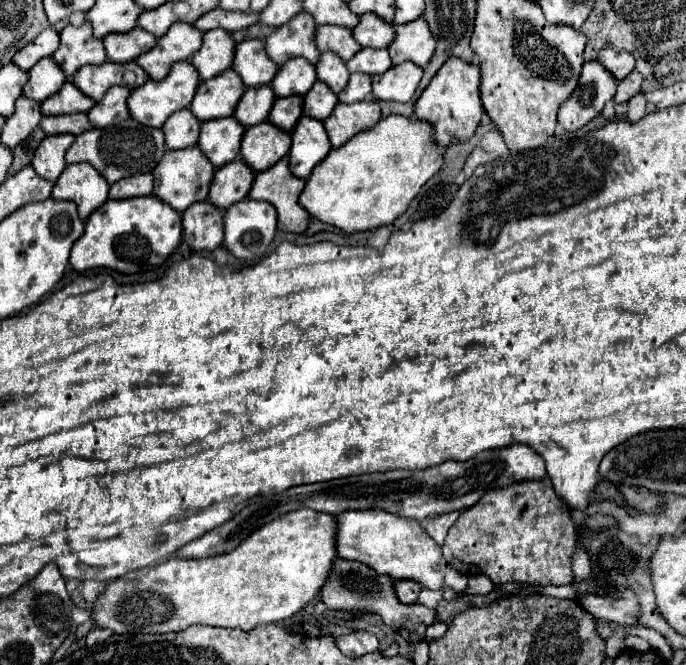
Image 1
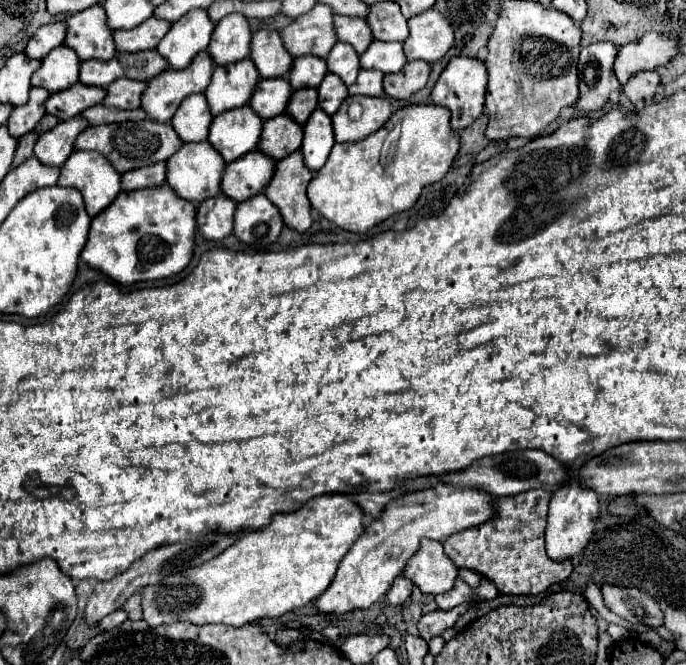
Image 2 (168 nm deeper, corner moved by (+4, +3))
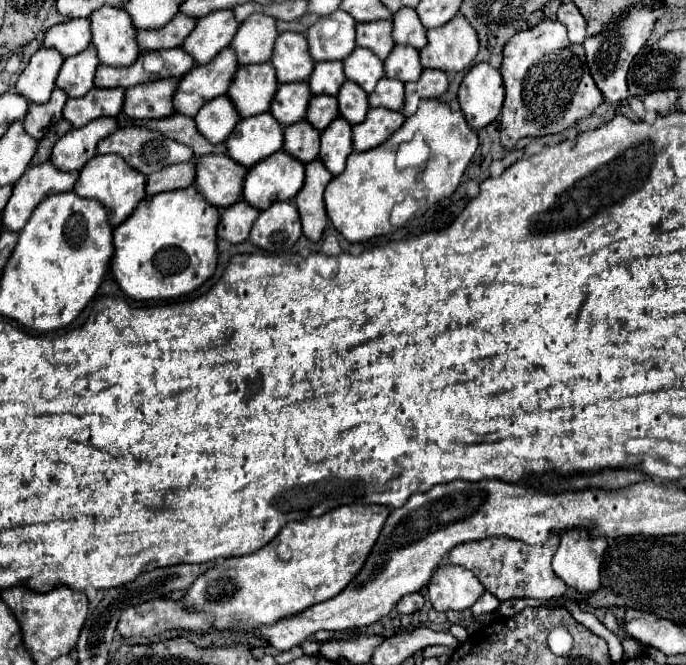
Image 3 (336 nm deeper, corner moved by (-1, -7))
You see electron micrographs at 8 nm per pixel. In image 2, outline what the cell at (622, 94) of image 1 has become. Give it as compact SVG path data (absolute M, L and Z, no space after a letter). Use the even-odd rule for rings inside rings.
M650 71L650 73L638 73L638 77L630 77L626 87L622 91L628 95L632 103L652 99L660 89L660 75Z

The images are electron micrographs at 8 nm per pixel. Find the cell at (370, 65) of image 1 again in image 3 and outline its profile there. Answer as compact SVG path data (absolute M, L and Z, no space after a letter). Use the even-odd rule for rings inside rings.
M395 45L391 55L383 61L383 69L385 69L385 77L389 79L399 79L403 83L417 81L423 71L419 63L419 51L415 47Z

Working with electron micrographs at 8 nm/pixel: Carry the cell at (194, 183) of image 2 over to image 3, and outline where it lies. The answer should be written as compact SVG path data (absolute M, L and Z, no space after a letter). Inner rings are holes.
M203 155L197 159L195 187L197 191L219 209L233 205L241 197L243 177L247 169L233 163L227 155Z

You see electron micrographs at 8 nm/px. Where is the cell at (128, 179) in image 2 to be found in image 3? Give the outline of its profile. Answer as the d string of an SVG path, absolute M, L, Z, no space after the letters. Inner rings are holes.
M195 161L169 165L157 173L151 173L151 177L147 177L145 193L147 193L147 197L151 197L151 195L163 193L163 191L185 189L185 187L193 185L193 179L195 179Z

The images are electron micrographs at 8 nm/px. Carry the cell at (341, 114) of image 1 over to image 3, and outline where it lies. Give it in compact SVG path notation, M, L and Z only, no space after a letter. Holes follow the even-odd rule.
M369 109L367 119L363 123L353 125L353 149L369 151L383 141L387 141L401 125L405 117L399 111L391 109Z

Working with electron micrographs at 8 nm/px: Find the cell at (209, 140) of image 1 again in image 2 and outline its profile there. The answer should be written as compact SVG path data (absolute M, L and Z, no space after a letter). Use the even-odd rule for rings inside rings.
M244 105L240 109L216 115L210 125L208 141L226 163L232 163L258 147L262 123L262 117L250 105Z

